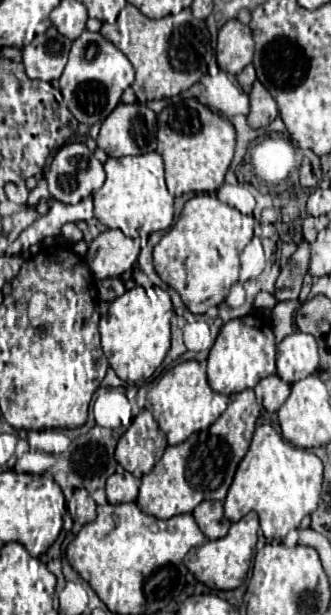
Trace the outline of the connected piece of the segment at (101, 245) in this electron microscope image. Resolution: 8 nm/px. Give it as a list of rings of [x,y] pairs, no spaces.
[[[104,230],[94,238],[86,252],[86,262],[98,280],[122,276],[132,268],[138,258],[132,238],[124,236],[120,230]]]

